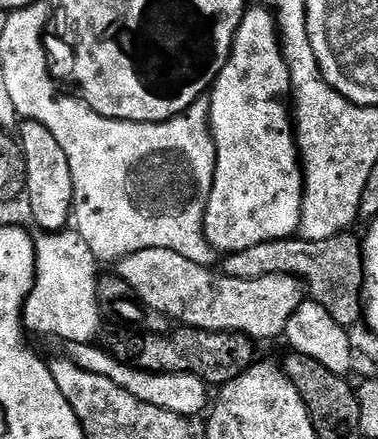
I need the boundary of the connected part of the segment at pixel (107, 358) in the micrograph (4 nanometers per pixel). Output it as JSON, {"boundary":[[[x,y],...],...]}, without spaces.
{"boundary":[[[69,342],[65,345],[65,353],[73,363],[77,363],[77,367],[81,367],[85,371],[93,371],[93,375],[105,375],[105,379],[113,379],[113,383],[117,383],[117,387],[121,387],[121,391],[129,391],[129,395],[133,395],[133,399],[141,399],[141,403],[161,407],[161,411],[173,411],[179,417],[195,419],[203,408],[203,412],[208,408],[209,386],[197,375],[150,373],[144,369],[136,369],[133,365],[119,361],[112,353],[95,343]]]}

